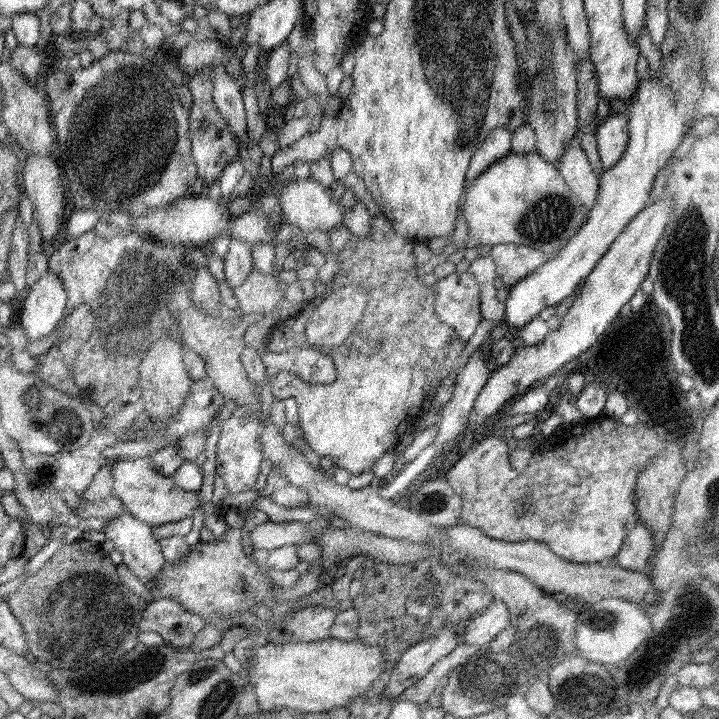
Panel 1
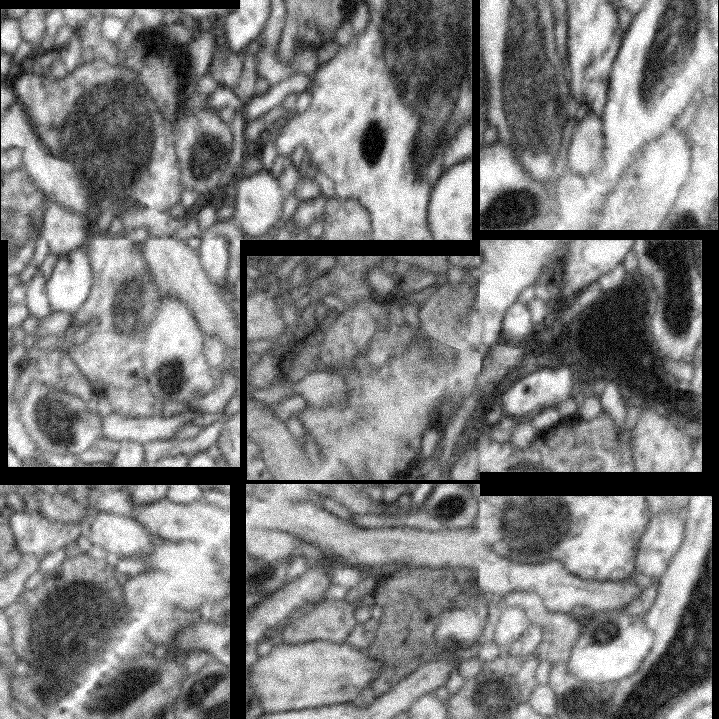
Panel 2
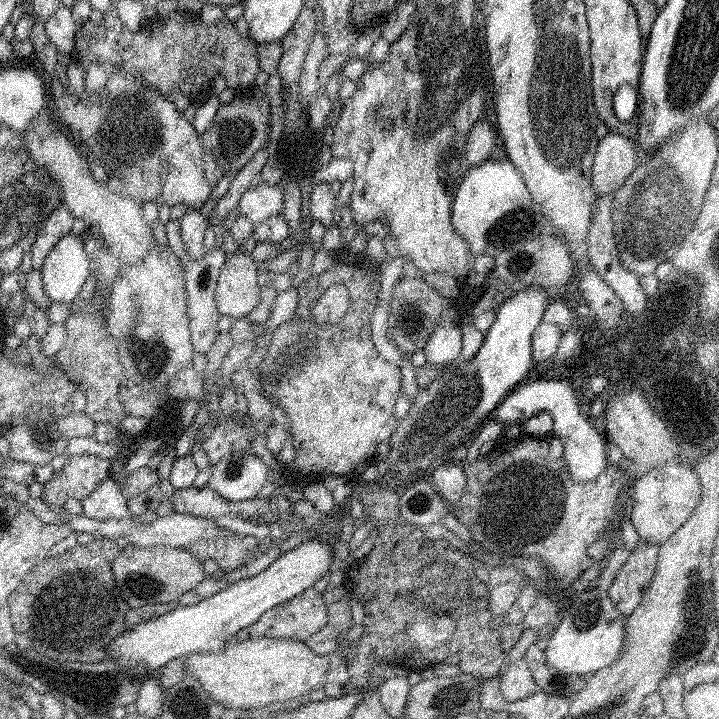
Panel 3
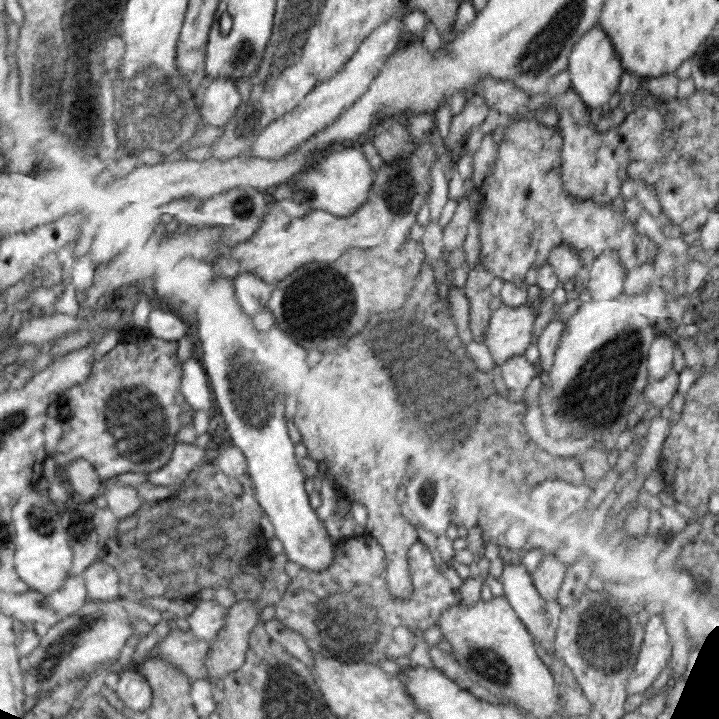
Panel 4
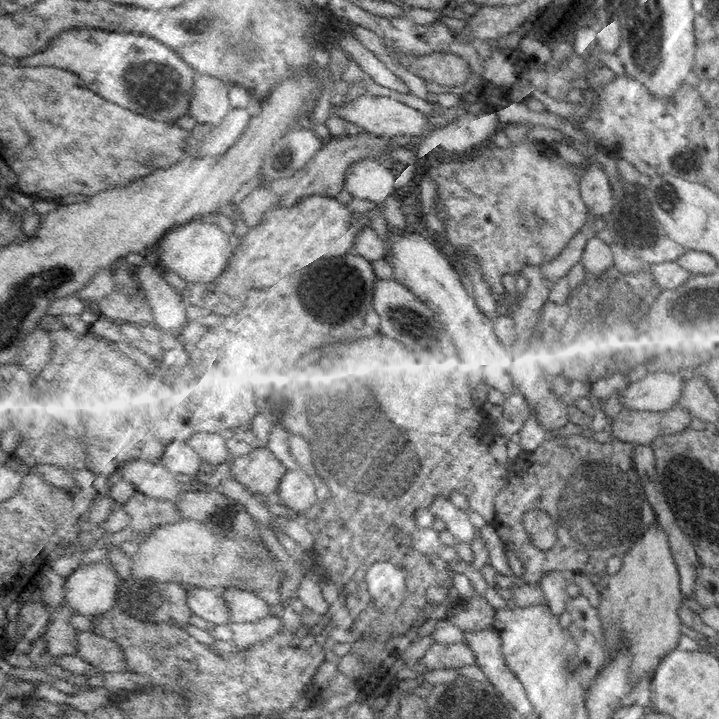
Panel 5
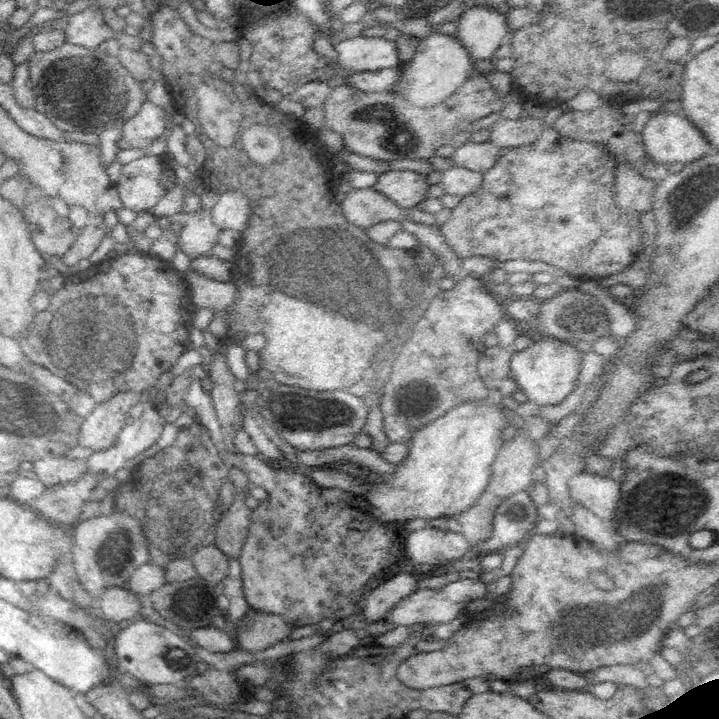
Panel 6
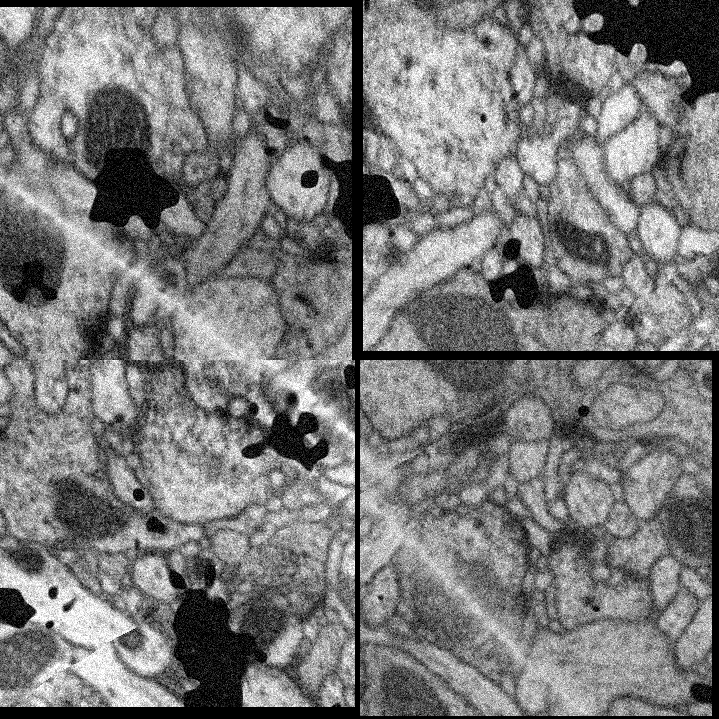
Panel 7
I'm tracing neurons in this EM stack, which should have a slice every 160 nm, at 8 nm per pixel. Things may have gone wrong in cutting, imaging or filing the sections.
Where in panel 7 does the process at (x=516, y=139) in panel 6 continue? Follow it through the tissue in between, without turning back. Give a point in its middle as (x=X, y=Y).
(x=522, y=75)

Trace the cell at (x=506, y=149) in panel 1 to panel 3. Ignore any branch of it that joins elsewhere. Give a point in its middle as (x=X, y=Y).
(x=483, y=138)

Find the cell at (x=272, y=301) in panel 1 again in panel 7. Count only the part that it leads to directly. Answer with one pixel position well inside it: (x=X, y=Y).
(x=527, y=237)

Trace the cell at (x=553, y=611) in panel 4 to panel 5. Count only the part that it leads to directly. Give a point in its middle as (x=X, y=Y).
(x=486, y=642)

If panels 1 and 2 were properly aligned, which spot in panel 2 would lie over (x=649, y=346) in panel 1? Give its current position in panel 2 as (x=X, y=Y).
(x=624, y=327)

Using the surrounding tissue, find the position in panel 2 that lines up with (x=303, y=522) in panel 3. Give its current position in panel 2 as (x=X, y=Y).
(x=329, y=526)

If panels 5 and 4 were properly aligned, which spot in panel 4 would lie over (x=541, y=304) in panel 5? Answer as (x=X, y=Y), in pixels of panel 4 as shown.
(x=201, y=479)

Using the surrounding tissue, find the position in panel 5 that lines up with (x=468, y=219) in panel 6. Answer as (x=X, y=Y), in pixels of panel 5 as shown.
(x=212, y=412)

